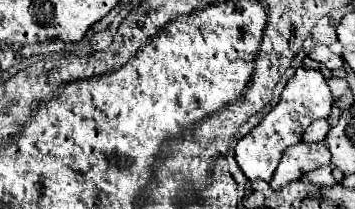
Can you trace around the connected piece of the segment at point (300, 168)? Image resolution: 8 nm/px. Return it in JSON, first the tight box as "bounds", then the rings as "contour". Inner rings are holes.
{"bounds":[269,143,331,189],"contour":[[[297,143],[293,149],[285,149],[281,157],[281,165],[277,167],[277,173],[269,181],[273,189],[281,189],[291,181],[301,179],[309,171],[315,171],[323,165],[331,165],[331,153],[325,147],[325,143]]]}

